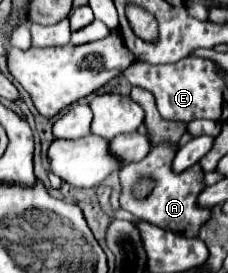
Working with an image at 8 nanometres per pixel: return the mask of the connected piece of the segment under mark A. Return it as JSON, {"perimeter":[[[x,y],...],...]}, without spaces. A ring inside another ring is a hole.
{"perimeter":[[[157,145],[143,160],[125,165],[119,173],[121,205],[129,213],[137,215],[139,219],[143,219],[151,225],[157,225],[161,229],[167,229],[167,231],[173,231],[173,233],[179,233],[185,237],[195,237],[199,233],[199,227],[209,219],[209,209],[197,209],[197,193],[199,193],[199,189],[203,189],[203,181],[201,181],[203,171],[193,165],[193,169],[185,169],[185,173],[175,175],[171,171],[171,159],[175,157],[175,151],[177,151],[177,147],[169,149],[169,145]],[[151,175],[157,181],[155,191],[147,199],[141,199],[141,201],[133,199],[131,194],[137,181],[143,176],[151,177]]]}

